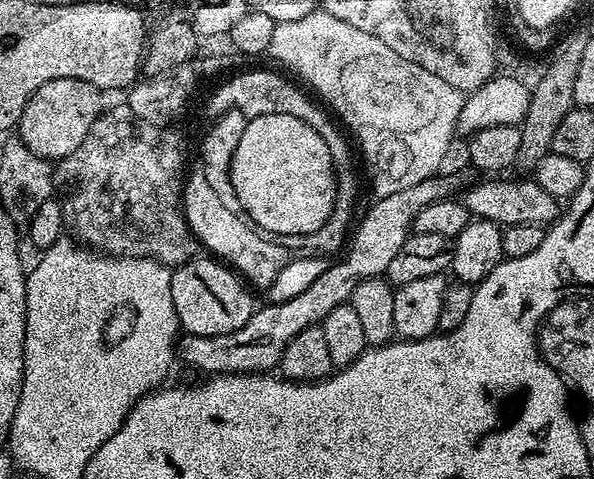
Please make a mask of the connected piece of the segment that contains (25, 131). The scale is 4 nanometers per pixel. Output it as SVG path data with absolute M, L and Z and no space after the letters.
M72 77L53 79L37 87L35 93L32 93L23 104L23 110L17 119L18 140L38 157L48 159L67 157L73 151L77 151L77 147L81 147L81 139L89 135L89 127L93 127L93 123L99 117L101 112L99 97L100 90L94 85Z

